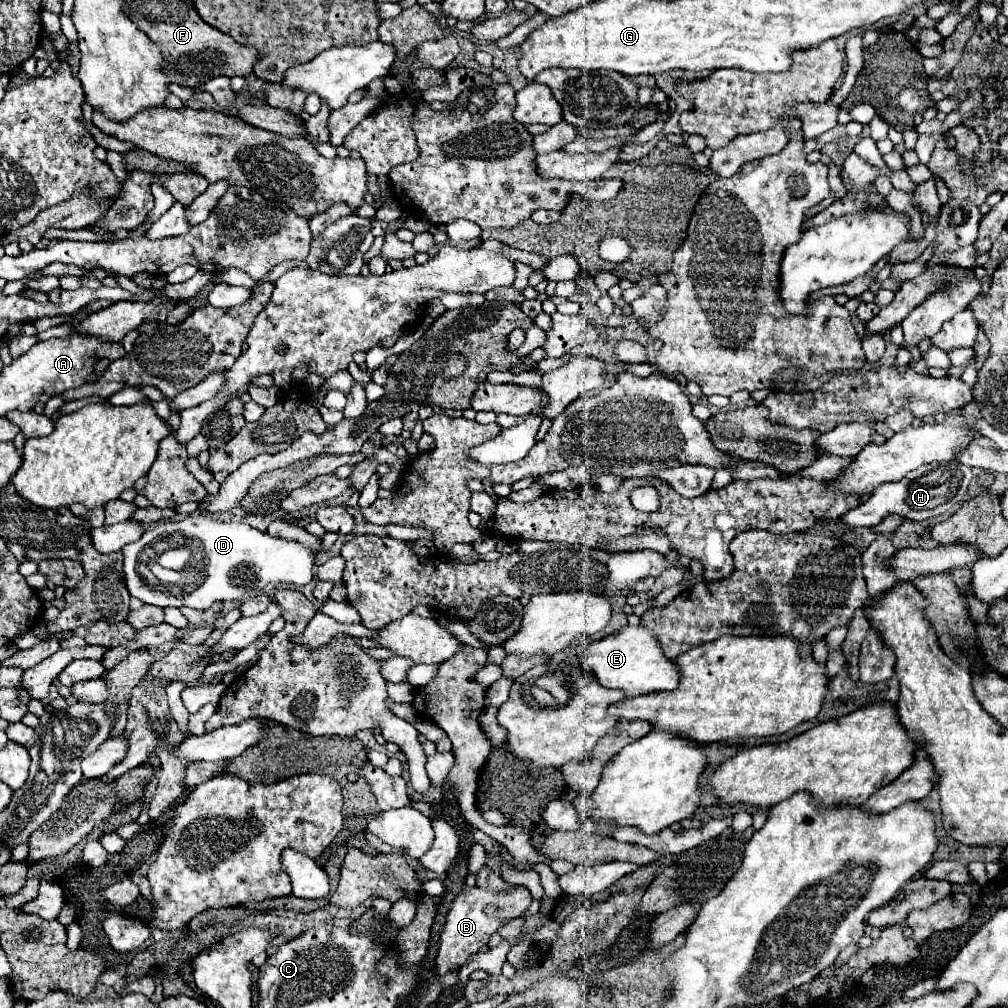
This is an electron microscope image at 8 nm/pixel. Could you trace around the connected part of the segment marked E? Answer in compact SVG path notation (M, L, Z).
M624 626L622 630L592 642L588 646L588 656L584 658L580 648L580 660L590 666L602 686L624 690L626 696L638 696L646 692L662 692L674 690L678 686L678 666L674 660L666 658L662 646L650 628L644 626Z

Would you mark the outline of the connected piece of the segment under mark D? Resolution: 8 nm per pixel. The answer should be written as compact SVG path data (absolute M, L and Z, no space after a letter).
M208 516L158 522L138 542L126 544L122 554L124 582L132 596L162 608L188 606L196 610L208 610L214 602L244 602L250 592L264 590L274 582L304 586L312 580L316 556L310 548L272 538L268 532L260 532L248 524L220 522Z

